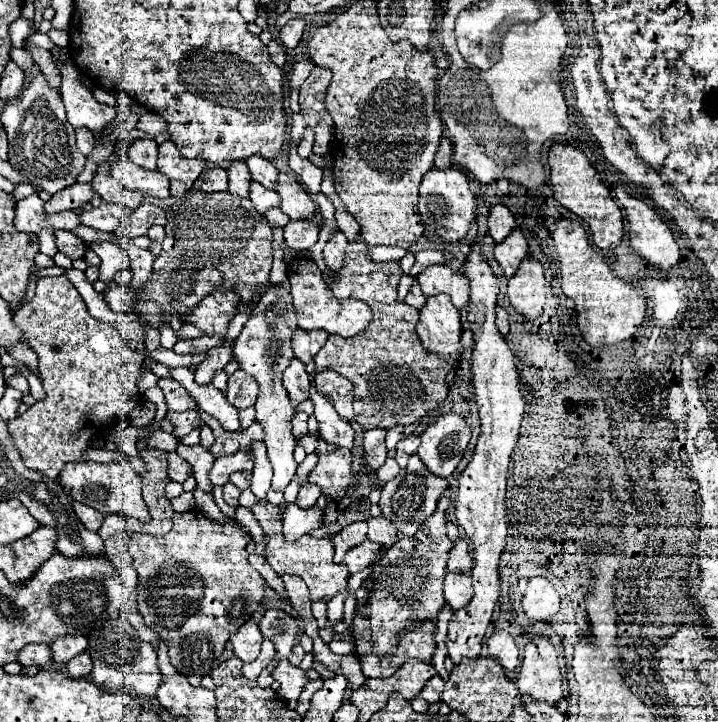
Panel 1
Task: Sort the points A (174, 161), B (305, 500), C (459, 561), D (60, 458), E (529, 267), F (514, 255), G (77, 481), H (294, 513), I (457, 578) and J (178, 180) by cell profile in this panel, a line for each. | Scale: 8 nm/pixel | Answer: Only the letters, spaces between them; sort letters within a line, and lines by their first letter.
A J
B
C
D
E
F
G
H
I

